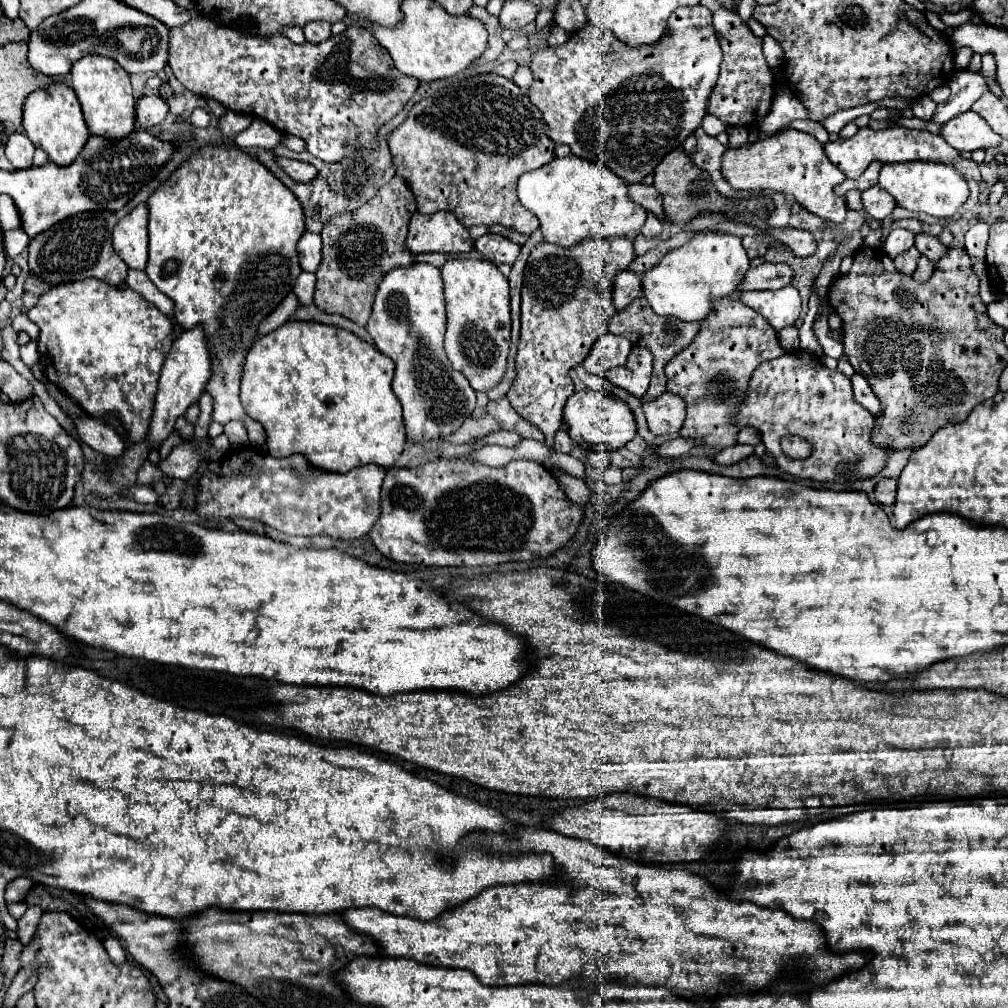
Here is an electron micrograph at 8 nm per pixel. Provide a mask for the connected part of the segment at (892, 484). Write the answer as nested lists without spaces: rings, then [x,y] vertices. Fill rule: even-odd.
[[[882,478],[874,488],[874,498],[880,504],[894,504],[894,500],[896,500],[896,480]]]

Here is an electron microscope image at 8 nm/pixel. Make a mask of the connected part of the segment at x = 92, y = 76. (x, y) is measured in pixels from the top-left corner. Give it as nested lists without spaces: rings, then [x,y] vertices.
[[[84,56],[80,58],[70,72],[72,88],[80,100],[84,122],[94,136],[102,136],[106,140],[120,140],[130,136],[136,128],[136,100],[132,96],[130,76],[116,64],[116,60],[106,56]]]

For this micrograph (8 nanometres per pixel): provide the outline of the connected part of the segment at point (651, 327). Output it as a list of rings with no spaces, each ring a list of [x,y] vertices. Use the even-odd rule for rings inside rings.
[[[638,296],[628,308],[616,312],[610,322],[608,322],[608,330],[612,334],[618,334],[618,336],[624,336],[628,338],[634,346],[644,346],[652,352],[654,356],[654,370],[652,370],[652,382],[650,382],[650,388],[648,392],[644,394],[644,398],[656,398],[660,396],[664,390],[666,390],[666,376],[664,376],[664,368],[670,360],[672,354],[676,352],[682,352],[688,344],[692,344],[692,340],[696,338],[696,334],[700,332],[700,324],[688,324],[684,320],[676,320],[676,318],[660,318],[652,312],[652,308],[648,308],[648,300],[644,300],[644,296]]]

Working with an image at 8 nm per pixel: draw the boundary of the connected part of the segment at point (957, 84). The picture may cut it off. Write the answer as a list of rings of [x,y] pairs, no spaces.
[[[970,70],[956,72],[948,84],[952,88],[952,94],[946,102],[938,104],[936,114],[930,120],[932,124],[944,124],[946,120],[958,114],[968,112],[972,102],[976,102],[984,92],[990,92],[990,84],[986,82],[982,72],[970,72]]]

